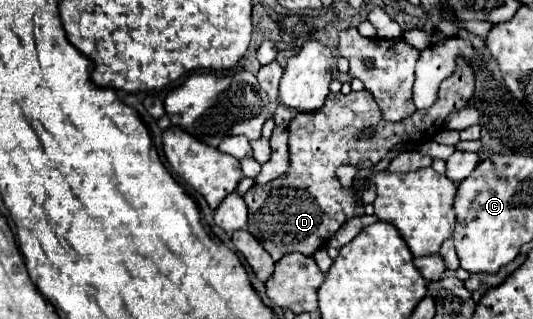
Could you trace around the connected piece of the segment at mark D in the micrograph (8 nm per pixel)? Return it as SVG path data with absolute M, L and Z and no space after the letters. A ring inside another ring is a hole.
M458 56L456 70L440 84L438 100L428 110L416 110L414 116L402 122L384 122L380 108L368 90L350 92L348 96L338 92L330 94L320 112L298 114L292 118L290 152L296 152L290 170L280 178L252 186L244 200L248 204L248 230L270 252L274 260L284 254L300 252L312 256L318 248L338 232L338 228L350 218L362 216L364 208L356 202L356 190L344 188L336 176L336 168L350 164L358 170L378 164L400 142L426 142L432 140L446 124L452 110L464 108L474 96L474 72L472 66ZM374 124L372 138L360 138L360 130Z

